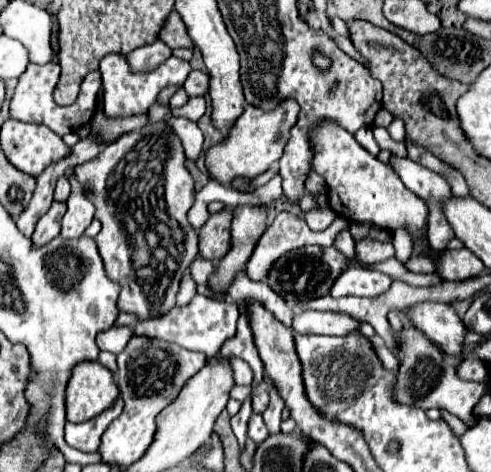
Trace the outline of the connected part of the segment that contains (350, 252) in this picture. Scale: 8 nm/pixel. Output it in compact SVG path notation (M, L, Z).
M341 231L339 237L337 237L337 249L341 253L345 253L345 257L351 257L357 261L357 255L355 255L355 243L353 239L349 237L349 231Z

